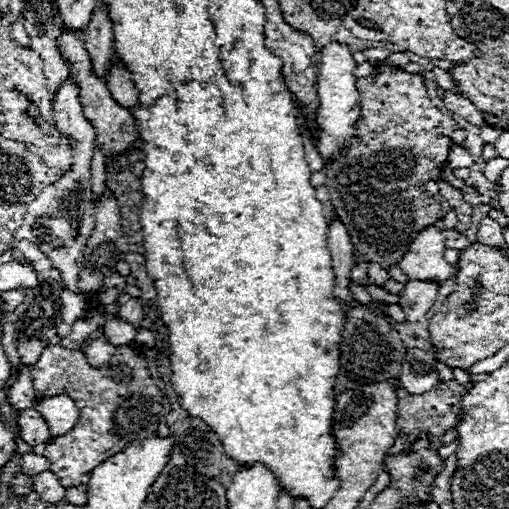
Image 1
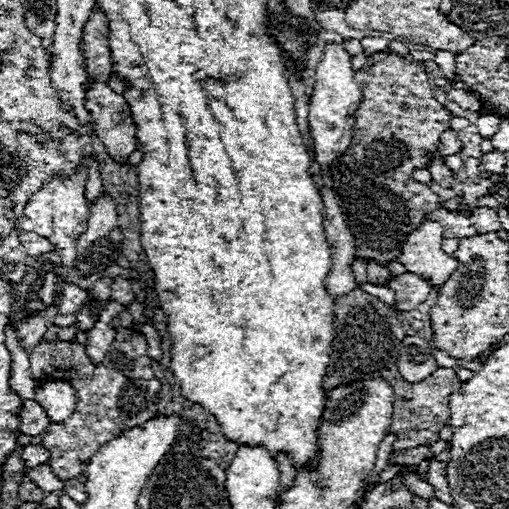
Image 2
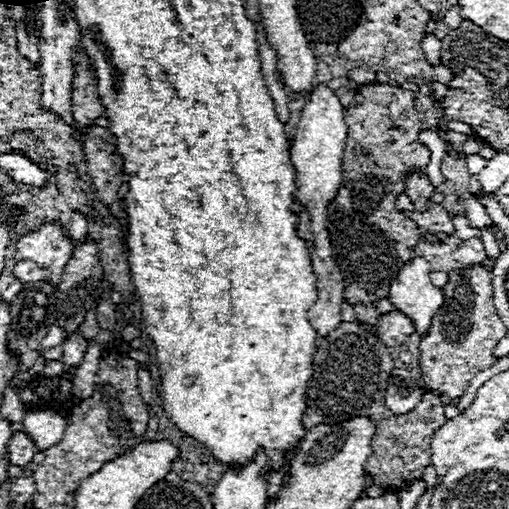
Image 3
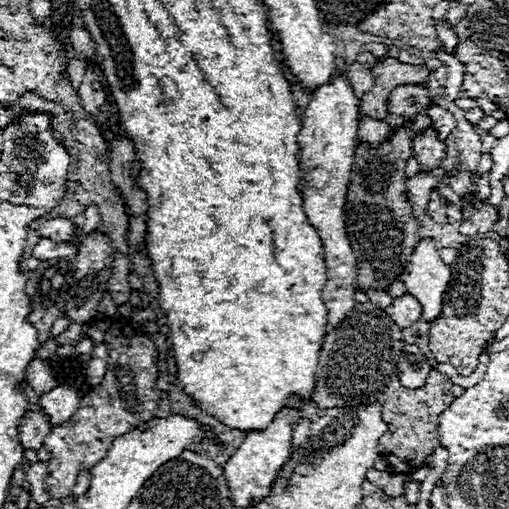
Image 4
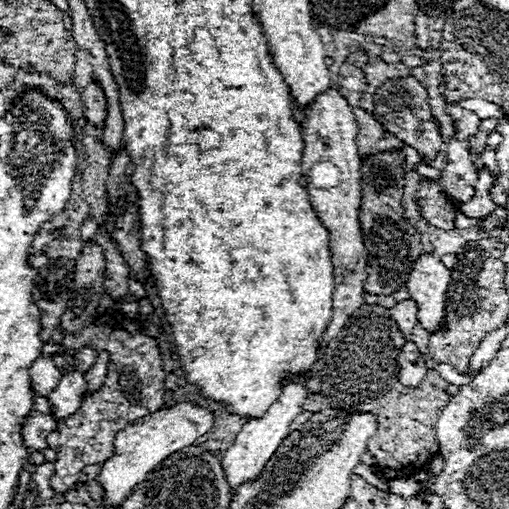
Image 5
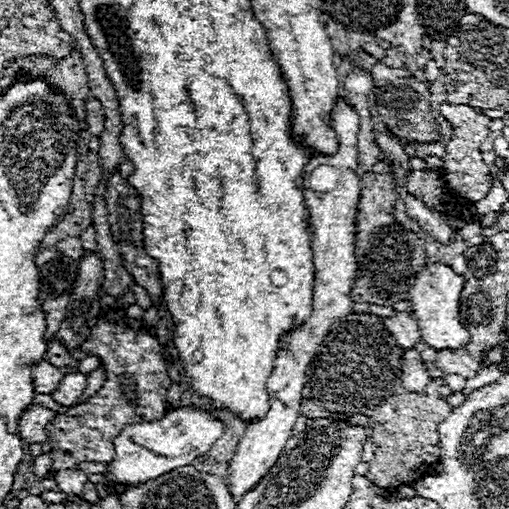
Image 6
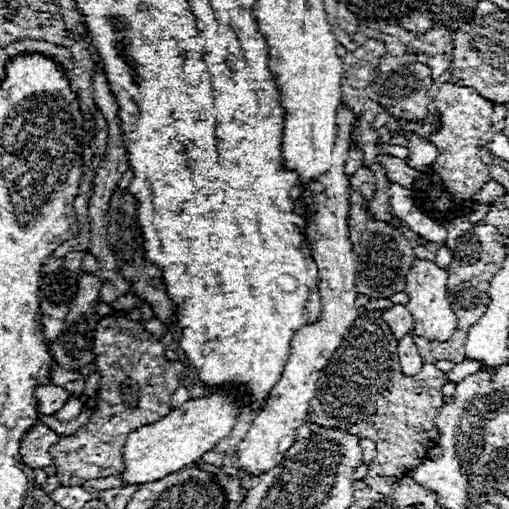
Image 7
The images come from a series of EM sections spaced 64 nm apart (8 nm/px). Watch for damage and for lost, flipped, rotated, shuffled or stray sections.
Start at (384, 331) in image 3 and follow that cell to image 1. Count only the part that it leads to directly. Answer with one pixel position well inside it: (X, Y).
(418, 297)

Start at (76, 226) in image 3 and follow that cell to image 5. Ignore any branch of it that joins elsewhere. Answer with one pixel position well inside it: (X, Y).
(88, 232)

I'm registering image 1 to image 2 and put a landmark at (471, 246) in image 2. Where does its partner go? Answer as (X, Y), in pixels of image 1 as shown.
(473, 257)

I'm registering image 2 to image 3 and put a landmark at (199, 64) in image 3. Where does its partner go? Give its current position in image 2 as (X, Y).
(210, 32)

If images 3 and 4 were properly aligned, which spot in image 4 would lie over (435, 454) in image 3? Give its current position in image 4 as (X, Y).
(448, 430)

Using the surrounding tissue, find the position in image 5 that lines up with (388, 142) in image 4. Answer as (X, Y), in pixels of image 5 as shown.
(389, 143)

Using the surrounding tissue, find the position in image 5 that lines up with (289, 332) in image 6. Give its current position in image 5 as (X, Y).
(307, 329)

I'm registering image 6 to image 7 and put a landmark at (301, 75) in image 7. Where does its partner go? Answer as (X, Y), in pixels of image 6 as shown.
(296, 66)

